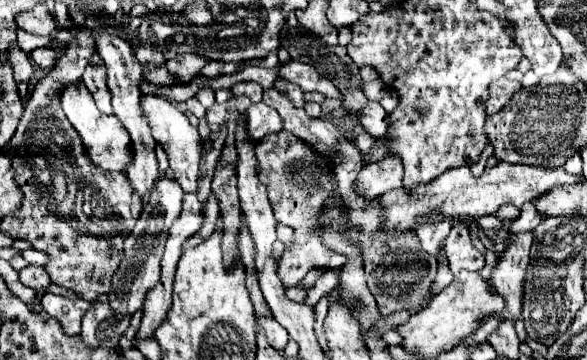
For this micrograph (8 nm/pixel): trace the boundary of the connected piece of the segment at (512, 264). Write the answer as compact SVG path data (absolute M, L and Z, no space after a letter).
M532 232L510 234L508 248L500 254L500 262L494 266L490 280L494 280L496 292L504 298L506 306L500 312L502 320L516 322L522 316L524 300L524 276L530 264L530 246L534 242Z

